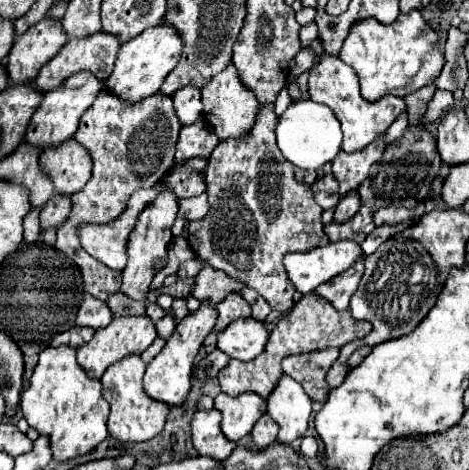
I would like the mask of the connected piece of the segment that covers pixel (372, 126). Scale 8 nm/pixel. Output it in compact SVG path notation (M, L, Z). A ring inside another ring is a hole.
M323 55L317 65L309 69L309 95L317 103L325 103L331 107L335 117L343 129L343 151L355 153L375 141L381 133L389 129L389 125L397 119L401 111L405 111L403 97L385 95L379 103L369 103L361 97L359 79L349 65L345 65L337 55Z

